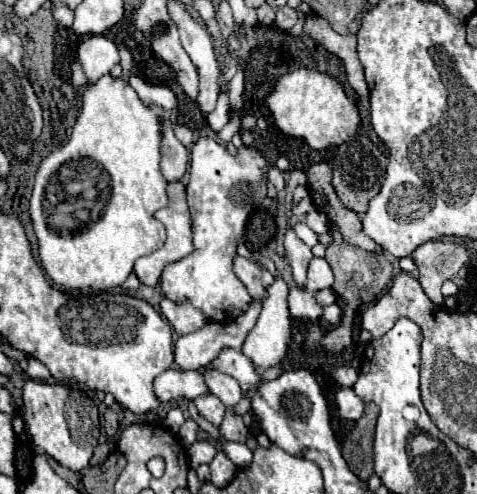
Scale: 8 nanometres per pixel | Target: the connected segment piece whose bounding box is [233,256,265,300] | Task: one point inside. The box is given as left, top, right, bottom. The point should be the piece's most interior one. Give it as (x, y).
(248, 273)

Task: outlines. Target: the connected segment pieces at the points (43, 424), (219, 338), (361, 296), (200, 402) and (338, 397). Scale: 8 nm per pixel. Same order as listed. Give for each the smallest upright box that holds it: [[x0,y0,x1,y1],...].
[[23,380,99,472],[175,302,261,370],[325,222,393,310],[195,394,225,426],[333,388,365,420]]

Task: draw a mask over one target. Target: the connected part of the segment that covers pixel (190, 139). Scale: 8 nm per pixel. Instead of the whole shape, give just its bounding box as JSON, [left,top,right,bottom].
[173,126,195,148]

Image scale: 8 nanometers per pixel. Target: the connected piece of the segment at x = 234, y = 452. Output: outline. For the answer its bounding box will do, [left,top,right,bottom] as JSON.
[209,440,253,468]

